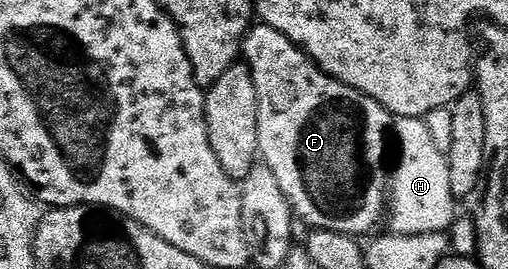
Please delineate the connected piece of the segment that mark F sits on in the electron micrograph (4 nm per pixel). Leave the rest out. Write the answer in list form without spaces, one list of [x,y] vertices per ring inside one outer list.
[[[266,25],[252,26],[247,32],[243,42],[242,58],[249,70],[253,73],[253,85],[257,85],[257,137],[259,138],[259,153],[262,166],[267,167],[277,177],[277,185],[281,185],[281,193],[285,193],[287,204],[291,206],[294,218],[308,223],[308,228],[316,231],[332,231],[345,233],[356,237],[364,237],[379,222],[384,222],[389,211],[389,167],[387,171],[387,130],[392,130],[393,117],[373,97],[345,85],[334,79],[332,75],[325,74],[289,37],[277,33],[277,29]]]

